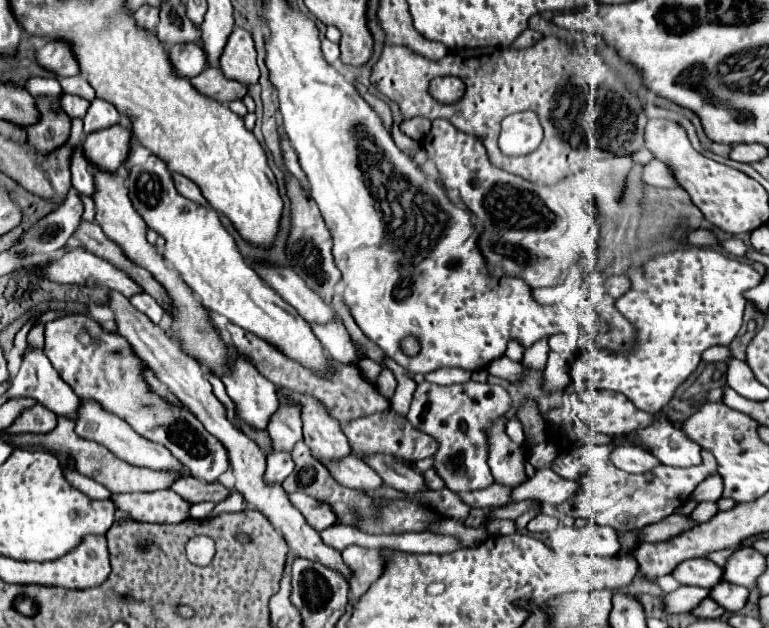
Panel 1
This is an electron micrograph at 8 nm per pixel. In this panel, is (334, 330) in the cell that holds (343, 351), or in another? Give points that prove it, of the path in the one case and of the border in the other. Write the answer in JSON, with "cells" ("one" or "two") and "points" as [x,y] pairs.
{"cells":"one","points":[[336,341]]}

